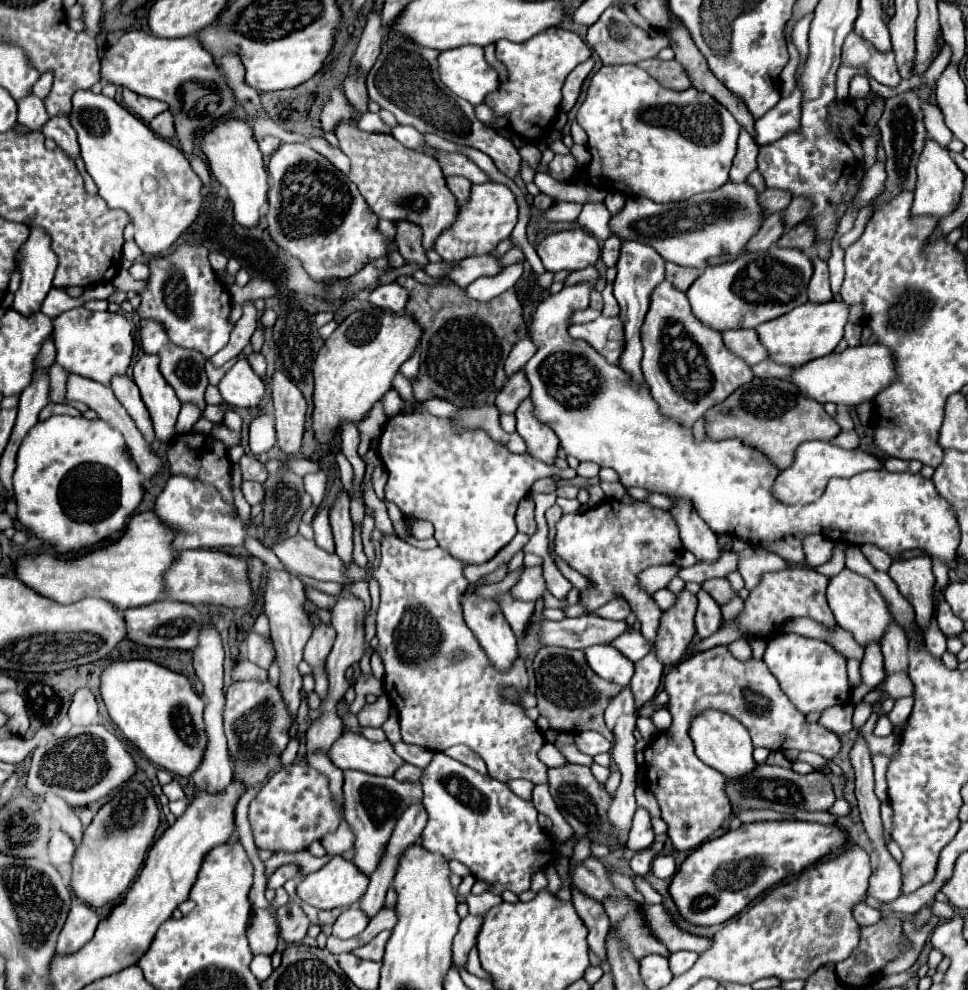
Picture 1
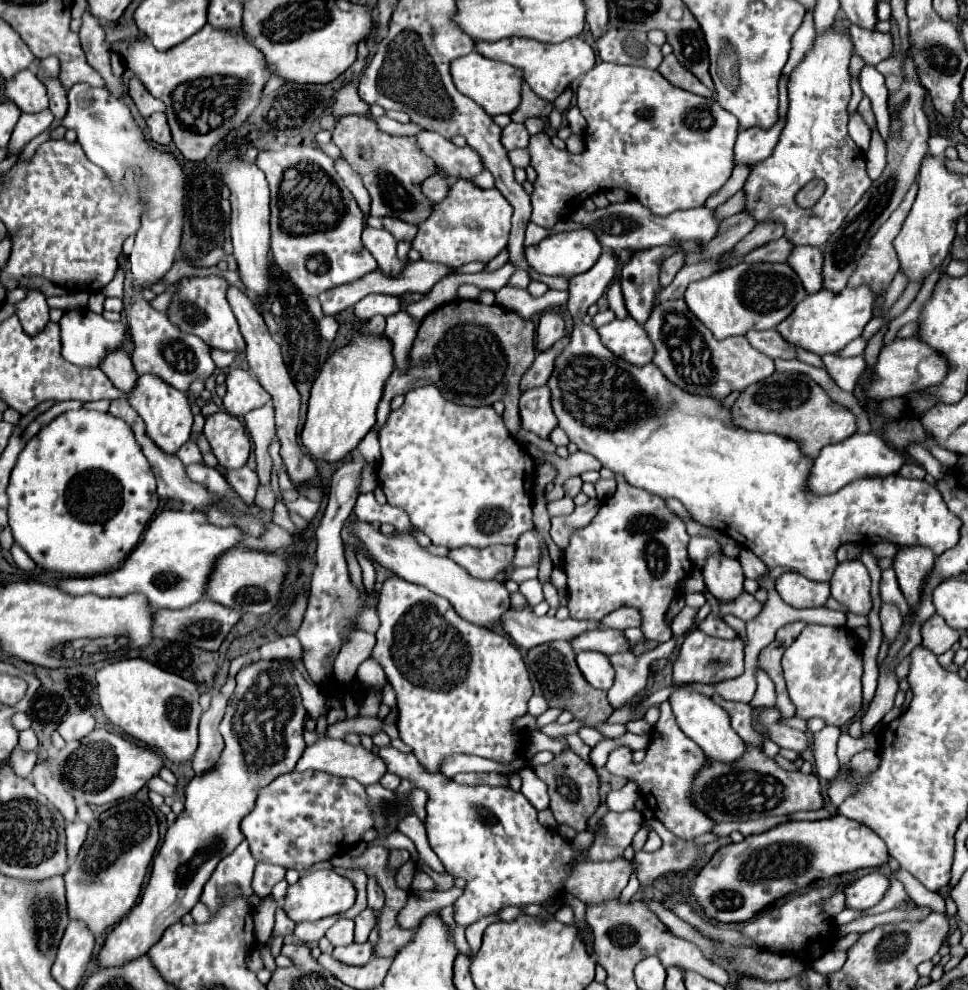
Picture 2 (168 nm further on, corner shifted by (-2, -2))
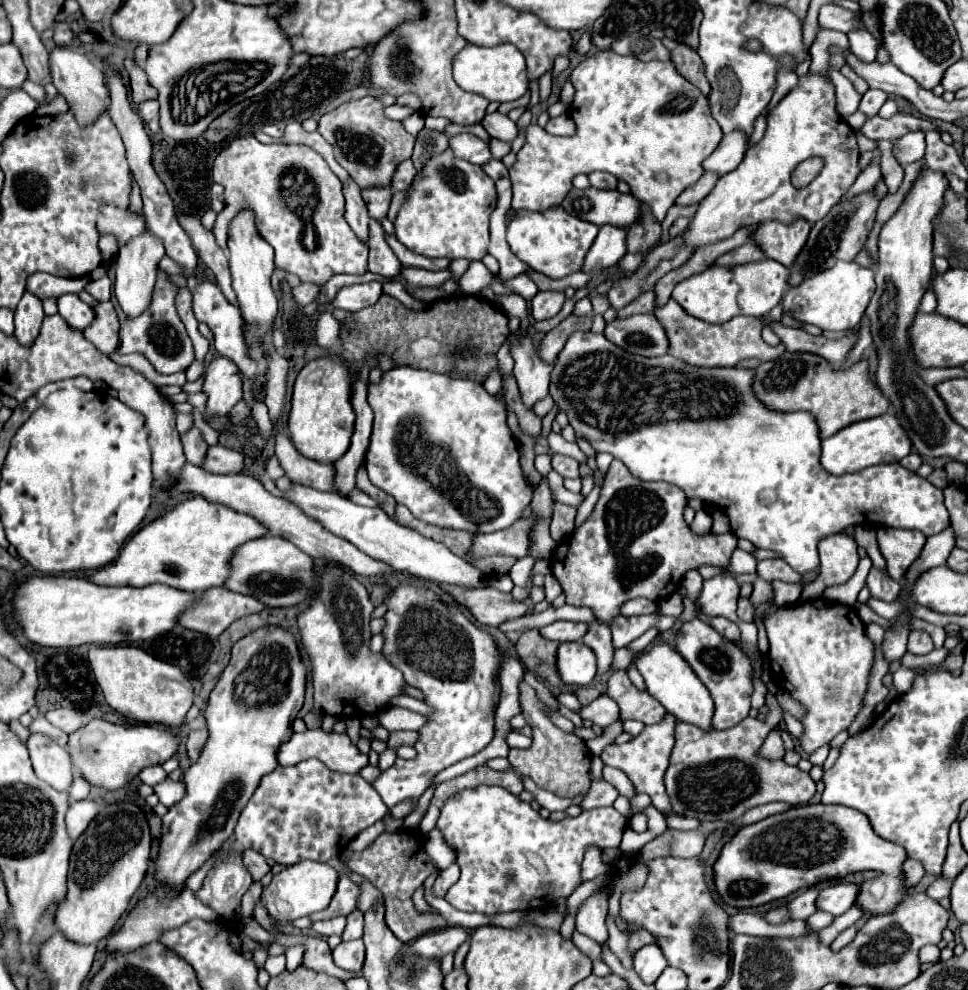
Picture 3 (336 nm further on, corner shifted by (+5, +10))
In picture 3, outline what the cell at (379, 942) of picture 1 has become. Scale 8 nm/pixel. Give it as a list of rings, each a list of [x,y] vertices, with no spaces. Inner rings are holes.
[[[398,832],[398,834],[380,834],[370,846],[366,846],[360,852],[342,852],[346,856],[346,864],[352,872],[368,878],[382,894],[384,894],[384,906],[386,906],[386,924],[392,930],[392,934],[402,940],[408,942],[416,936],[426,934],[432,928],[442,928],[446,926],[446,920],[442,916],[422,916],[416,912],[414,904],[412,904],[412,894],[418,886],[422,886],[422,882],[426,880],[428,874],[436,872],[438,868],[432,864],[432,860],[426,856],[424,848],[422,848],[422,838],[418,842],[418,838],[410,836],[408,832]]]

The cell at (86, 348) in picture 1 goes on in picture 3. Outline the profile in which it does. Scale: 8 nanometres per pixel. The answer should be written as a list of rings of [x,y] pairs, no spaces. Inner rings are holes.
[[[62,294],[58,298],[58,310],[68,326],[78,332],[84,332],[96,318],[96,312],[86,302],[82,302],[78,294]]]

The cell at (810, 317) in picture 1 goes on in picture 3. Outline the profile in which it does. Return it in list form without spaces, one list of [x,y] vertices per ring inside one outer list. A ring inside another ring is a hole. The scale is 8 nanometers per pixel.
[[[836,262],[832,268],[790,288],[782,300],[782,308],[804,324],[818,326],[826,332],[842,332],[858,326],[874,290],[874,272],[870,268],[858,266],[856,262]]]

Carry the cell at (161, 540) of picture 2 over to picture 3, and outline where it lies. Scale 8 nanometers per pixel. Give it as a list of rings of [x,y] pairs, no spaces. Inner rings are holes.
[[[194,496],[140,528],[128,540],[116,562],[92,574],[90,582],[100,586],[148,586],[160,582],[182,592],[202,592],[212,586],[222,586],[228,576],[228,560],[236,546],[264,534],[264,526],[252,516]]]

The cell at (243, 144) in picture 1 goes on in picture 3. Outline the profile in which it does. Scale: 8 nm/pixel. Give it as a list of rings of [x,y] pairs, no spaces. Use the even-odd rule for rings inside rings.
[[[244,208],[232,220],[228,230],[228,250],[230,250],[230,270],[232,270],[232,286],[240,302],[240,314],[246,322],[246,344],[250,346],[250,354],[256,362],[260,362],[260,348],[256,348],[260,336],[264,336],[272,328],[272,320],[278,312],[278,300],[274,290],[270,288],[270,276],[274,272],[274,250],[266,240],[262,240],[254,212]]]

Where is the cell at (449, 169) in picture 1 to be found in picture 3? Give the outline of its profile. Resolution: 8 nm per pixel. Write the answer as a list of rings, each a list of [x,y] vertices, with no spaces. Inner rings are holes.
[[[490,160],[490,162],[486,162],[484,166],[482,166],[482,170],[492,178],[492,180],[498,180],[498,178],[502,178],[502,176],[508,176],[508,168],[500,162],[500,160]]]

